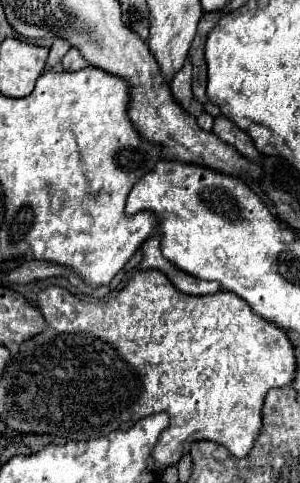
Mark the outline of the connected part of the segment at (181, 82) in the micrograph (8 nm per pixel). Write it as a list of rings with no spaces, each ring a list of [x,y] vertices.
[[[187,57],[187,61],[183,63],[183,67],[171,79],[171,93],[177,99],[177,103],[183,105],[185,111],[189,111],[191,115],[199,115],[203,111],[203,107],[201,107],[201,103],[197,103],[193,99],[191,77],[193,77],[193,69],[191,69],[191,59]]]

